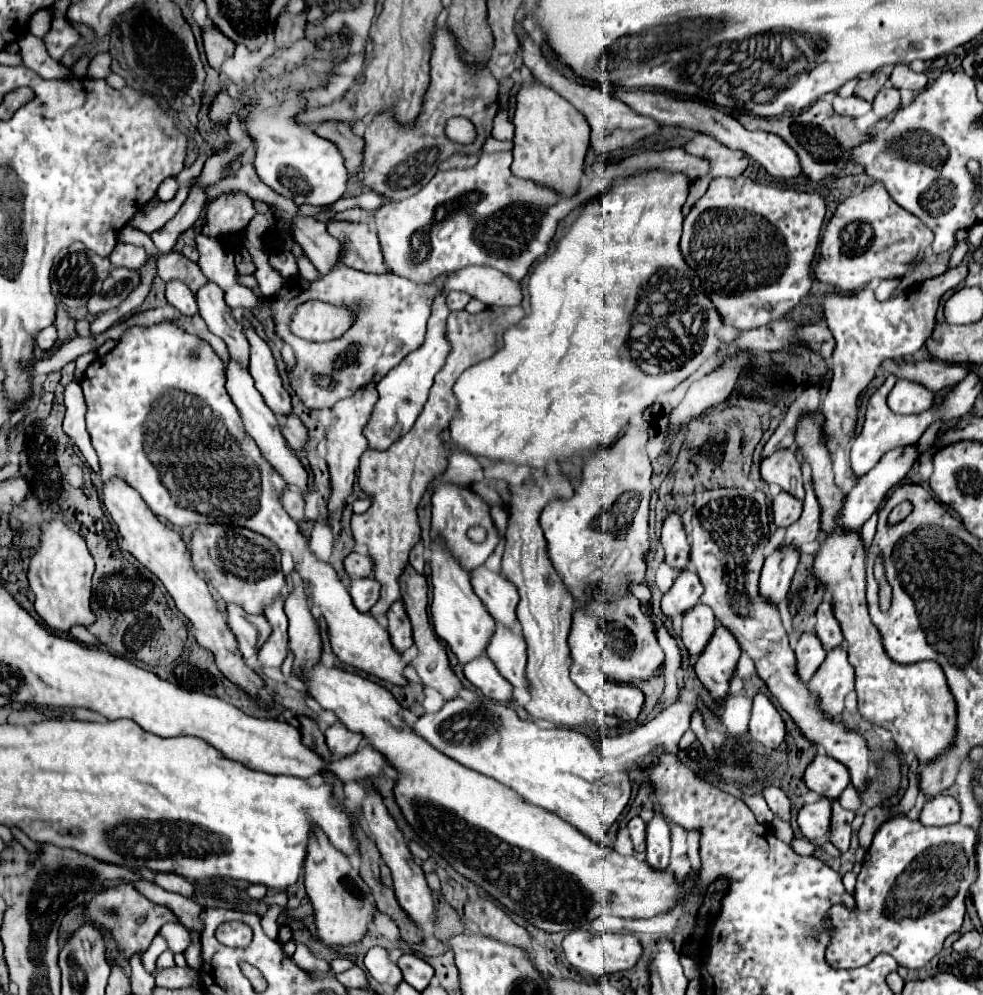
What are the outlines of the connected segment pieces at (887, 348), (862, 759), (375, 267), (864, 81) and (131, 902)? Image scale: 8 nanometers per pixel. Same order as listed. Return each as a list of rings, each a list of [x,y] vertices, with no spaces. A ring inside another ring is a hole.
[[[965,265],[947,269],[943,275],[927,279],[917,287],[905,291],[903,295],[889,299],[885,303],[877,301],[871,289],[857,291],[853,295],[827,295],[825,297],[825,321],[837,341],[831,359],[831,385],[829,393],[821,405],[825,417],[825,443],[835,455],[837,447],[843,441],[841,421],[843,417],[857,417],[857,399],[865,387],[875,377],[875,371],[885,359],[899,359],[913,355],[923,347],[935,329],[935,311],[939,299],[951,287],[957,287],[965,277]]]
[[[713,489],[699,493],[693,507],[691,565],[705,587],[701,603],[709,605],[717,621],[735,635],[741,649],[755,661],[757,675],[767,683],[781,709],[789,713],[803,735],[821,745],[829,757],[835,757],[849,769],[855,789],[865,789],[869,779],[869,749],[865,739],[859,733],[849,731],[843,723],[829,721],[829,717],[825,717],[825,713],[821,715],[821,709],[813,705],[809,687],[797,681],[797,673],[793,669],[795,653],[789,647],[789,639],[777,609],[761,605],[761,597],[757,597],[757,577],[765,559],[763,549],[769,539],[765,493],[749,493],[745,489]]]
[[[329,221],[327,229],[343,243],[343,265],[361,269],[367,273],[387,273],[377,233],[367,223]]]
[[[875,71],[873,75],[863,75],[863,77],[859,77],[859,81],[855,85],[855,95],[871,103],[873,97],[877,95],[877,91],[887,83],[887,79],[889,79],[889,75],[881,73],[881,71]]]
[[[119,885],[115,889],[101,891],[97,897],[91,899],[91,903],[85,909],[85,921],[95,921],[105,931],[109,931],[113,935],[113,939],[117,941],[119,949],[125,951],[127,957],[131,957],[137,951],[145,951],[149,947],[149,943],[153,941],[155,933],[161,929],[161,925],[165,925],[167,921],[177,921],[177,917],[169,907],[151,903],[135,887]],[[139,917],[145,917],[143,925],[137,925]]]

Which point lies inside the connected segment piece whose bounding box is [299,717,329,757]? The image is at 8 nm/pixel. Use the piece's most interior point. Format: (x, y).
(313, 738)

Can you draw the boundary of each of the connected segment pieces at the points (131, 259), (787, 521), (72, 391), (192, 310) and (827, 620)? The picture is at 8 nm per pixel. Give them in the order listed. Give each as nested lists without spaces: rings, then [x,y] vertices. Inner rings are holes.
[[[119,243],[113,253],[109,255],[109,261],[115,265],[115,267],[125,267],[125,269],[141,269],[147,261],[147,253],[143,247],[137,247],[137,245],[125,245],[125,243]]]
[[[781,491],[775,499],[773,499],[773,505],[771,505],[771,511],[773,511],[773,523],[777,527],[789,527],[791,523],[795,523],[801,515],[801,509],[803,509],[803,501],[795,499],[793,495]]]
[[[71,381],[67,387],[65,387],[65,407],[67,407],[67,413],[65,413],[65,423],[63,423],[63,431],[73,439],[73,443],[81,449],[83,457],[87,459],[87,463],[91,465],[91,469],[95,473],[99,473],[99,461],[97,461],[97,453],[91,445],[91,439],[89,439],[89,433],[87,433],[85,414],[87,411],[87,405],[85,405],[85,397],[83,397],[83,391],[81,387]]]
[[[169,281],[167,283],[167,301],[179,309],[183,315],[195,315],[197,313],[197,301],[195,295],[191,293],[191,289],[181,283],[181,281]]]
[[[825,599],[817,609],[817,637],[825,651],[833,651],[843,645],[843,633],[837,619],[833,617],[829,599]]]

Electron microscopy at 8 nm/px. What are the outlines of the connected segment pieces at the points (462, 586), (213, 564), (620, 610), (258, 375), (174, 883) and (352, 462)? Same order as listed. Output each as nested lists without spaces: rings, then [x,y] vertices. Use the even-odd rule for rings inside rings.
[[[441,543],[431,547],[431,569],[433,569],[431,615],[433,615],[435,633],[451,647],[459,663],[465,665],[485,651],[491,635],[495,633],[497,623],[493,621],[493,617],[489,617],[485,605],[475,595],[471,581],[469,581],[471,575],[465,573],[461,565],[457,565],[457,561],[451,557],[451,553]]]
[[[197,525],[189,539],[193,569],[215,587],[215,591],[227,601],[241,605],[247,613],[263,615],[263,609],[273,603],[283,587],[285,575],[281,571],[281,553],[277,545],[247,529],[237,525]]]
[[[597,593],[595,601],[581,609],[573,611],[569,633],[571,657],[581,669],[599,669],[615,683],[635,685],[639,681],[649,681],[655,669],[663,665],[663,649],[657,645],[655,631],[641,613],[637,597],[627,593],[625,597],[605,601],[605,597]]]
[[[253,327],[247,329],[247,339],[251,343],[251,377],[255,381],[257,391],[263,395],[267,407],[277,415],[277,417],[289,417],[293,413],[291,405],[291,395],[283,389],[283,381],[279,377],[273,353],[269,345],[255,333]]]
[[[155,873],[155,883],[167,891],[173,891],[173,893],[179,893],[183,897],[191,897],[195,893],[193,885],[181,877],[181,875],[173,875],[173,873]]]
[[[367,383],[367,385],[359,387],[351,397],[347,397],[345,401],[339,401],[331,409],[333,419],[331,419],[331,425],[329,425],[329,431],[327,431],[327,455],[325,455],[325,459],[327,459],[327,465],[329,465],[331,487],[333,487],[333,495],[331,495],[331,501],[329,501],[333,533],[339,533],[339,529],[341,529],[339,507],[343,507],[347,495],[351,493],[351,487],[355,483],[355,471],[359,467],[359,457],[367,449],[367,437],[363,435],[363,431],[365,431],[365,425],[371,419],[371,413],[375,409],[377,399],[379,399],[379,393],[377,393],[375,383]]]

